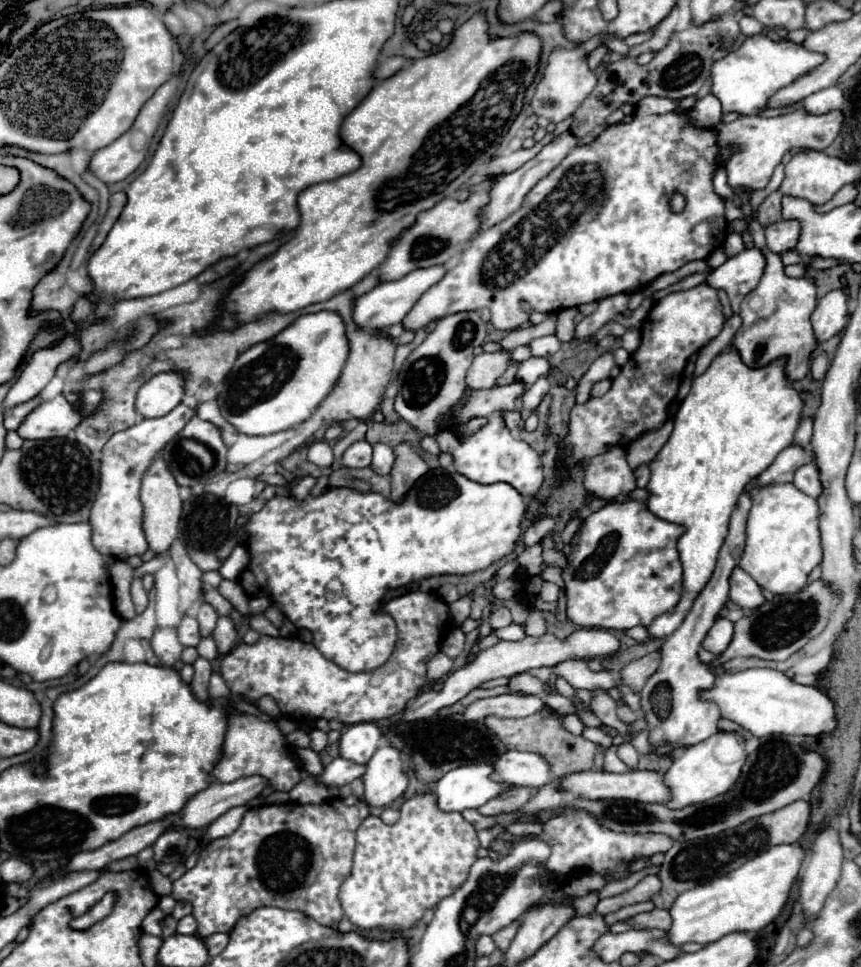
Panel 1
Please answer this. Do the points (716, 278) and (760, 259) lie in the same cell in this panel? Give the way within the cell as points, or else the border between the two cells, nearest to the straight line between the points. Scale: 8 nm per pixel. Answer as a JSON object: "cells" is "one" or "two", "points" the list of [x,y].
{"cells":"one","points":[[746,275]]}

